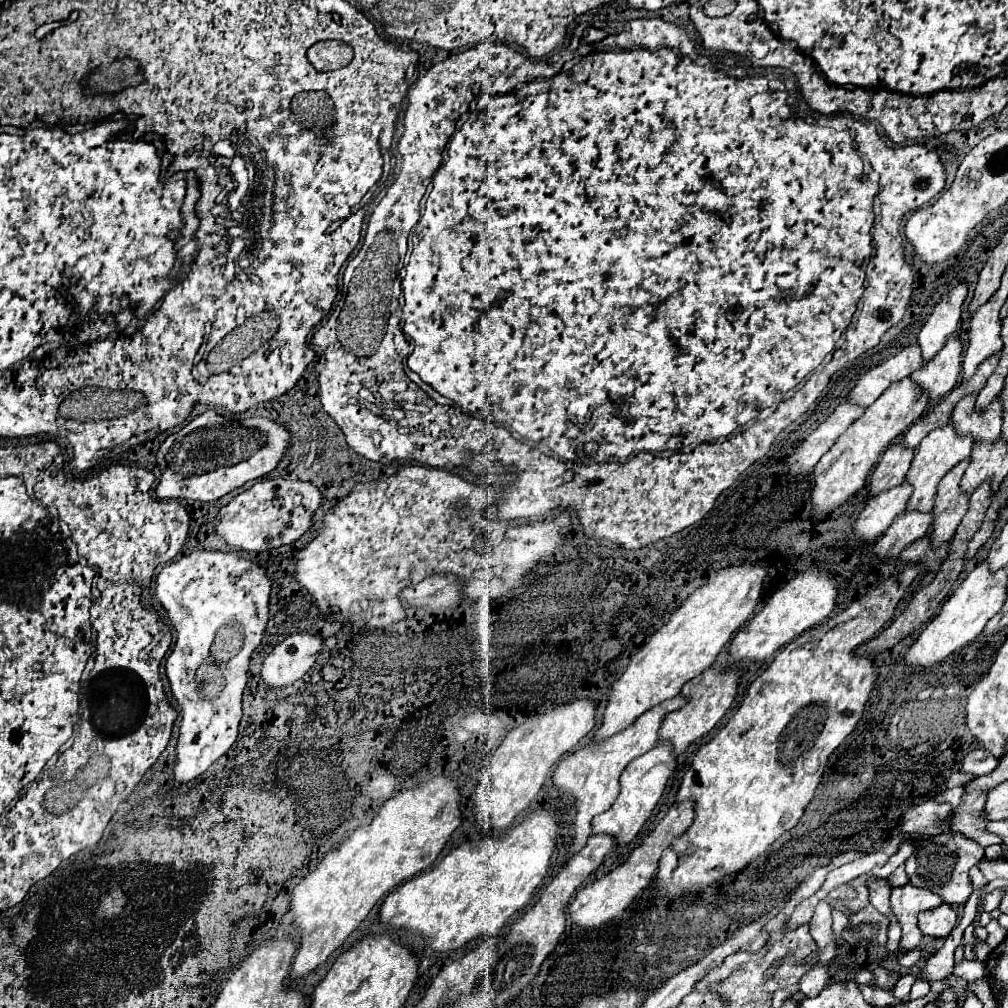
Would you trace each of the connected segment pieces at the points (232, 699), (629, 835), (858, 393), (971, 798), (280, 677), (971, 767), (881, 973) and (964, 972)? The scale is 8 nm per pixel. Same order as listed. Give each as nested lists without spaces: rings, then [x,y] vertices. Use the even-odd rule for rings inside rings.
[[[194,550],[158,574],[156,596],[176,628],[176,644],[166,660],[170,690],[182,712],[176,782],[198,778],[236,742],[250,656],[268,622],[270,590],[272,580],[258,562],[220,550]]]
[[[658,742],[650,752],[642,754],[620,776],[620,794],[616,802],[610,806],[610,810],[602,812],[598,818],[592,820],[594,834],[612,834],[616,838],[616,844],[628,844],[644,826],[644,822],[650,818],[652,810],[662,798],[662,792],[668,784],[670,774],[676,768],[676,754],[672,752],[670,742]]]
[[[918,344],[904,348],[896,356],[884,360],[880,366],[868,370],[860,376],[858,384],[850,392],[850,398],[860,406],[870,406],[892,382],[910,376],[924,364],[922,350]]]
[[[978,790],[978,794],[964,792],[962,804],[954,808],[950,816],[950,828],[956,832],[962,832],[970,840],[976,840],[982,848],[990,844],[1002,844],[1002,840],[996,834],[990,834],[984,830],[986,826],[984,802],[986,802],[986,794],[982,794],[982,790]]]
[[[292,634],[264,658],[262,678],[272,688],[294,684],[314,666],[320,652],[322,638],[318,634]]]
[[[978,748],[974,752],[968,754],[968,758],[962,760],[962,772],[964,774],[974,774],[974,776],[982,776],[994,770],[994,766],[998,766],[998,760],[984,748]]]
[[[876,968],[876,970],[874,970],[874,976],[876,976],[876,986],[882,988],[882,990],[888,990],[888,988],[894,986],[896,980],[898,980],[898,974],[896,974],[896,972],[888,972],[888,970],[884,970],[884,968]]]
[[[962,960],[960,964],[954,966],[954,976],[958,978],[964,978],[966,982],[970,980],[978,980],[978,978],[984,978],[988,976],[988,970],[986,970],[986,964],[984,962],[970,962],[970,960]]]

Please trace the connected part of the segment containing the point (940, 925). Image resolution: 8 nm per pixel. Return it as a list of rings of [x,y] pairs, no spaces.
[[[942,904],[934,910],[926,910],[918,914],[918,924],[924,936],[932,936],[932,938],[940,938],[940,936],[948,936],[952,932],[952,928],[956,926],[958,914],[948,906]]]

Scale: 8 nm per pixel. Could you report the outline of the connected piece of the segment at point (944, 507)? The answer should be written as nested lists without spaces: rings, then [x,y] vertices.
[[[970,458],[958,462],[942,478],[942,482],[938,486],[936,504],[934,504],[934,510],[932,510],[932,514],[934,514],[934,528],[930,532],[932,544],[936,548],[946,544],[952,538],[954,530],[958,528],[960,520],[964,518],[964,514],[968,510],[970,496],[962,494],[962,490],[960,490],[960,480],[962,480],[962,474],[964,474],[968,464],[970,464]]]

